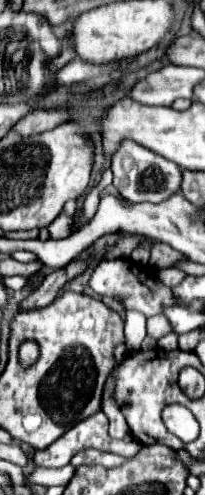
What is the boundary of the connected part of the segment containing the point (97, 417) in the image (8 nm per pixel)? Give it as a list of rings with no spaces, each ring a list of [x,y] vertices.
[[[96,412],[60,436],[52,446],[48,446],[48,450],[38,450],[34,454],[34,464],[42,468],[62,468],[84,448],[98,448],[132,458],[132,454],[140,450],[140,442],[134,436],[126,436],[122,440],[110,438],[108,418],[104,418],[104,412]]]

